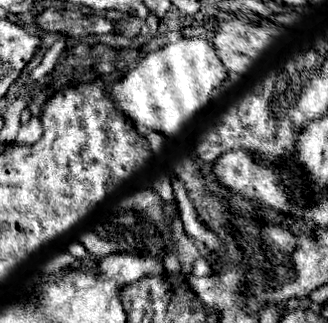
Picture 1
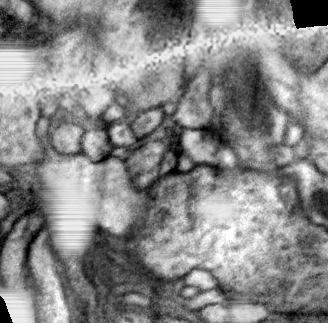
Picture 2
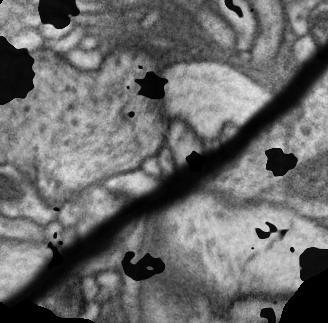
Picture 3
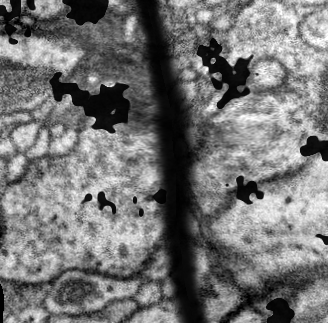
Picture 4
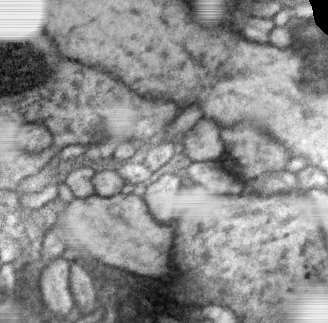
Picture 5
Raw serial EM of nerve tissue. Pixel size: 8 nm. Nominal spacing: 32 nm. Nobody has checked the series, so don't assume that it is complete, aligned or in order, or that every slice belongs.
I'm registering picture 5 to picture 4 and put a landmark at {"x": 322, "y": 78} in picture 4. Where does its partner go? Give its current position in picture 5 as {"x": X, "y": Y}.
{"x": 12, "y": 94}

